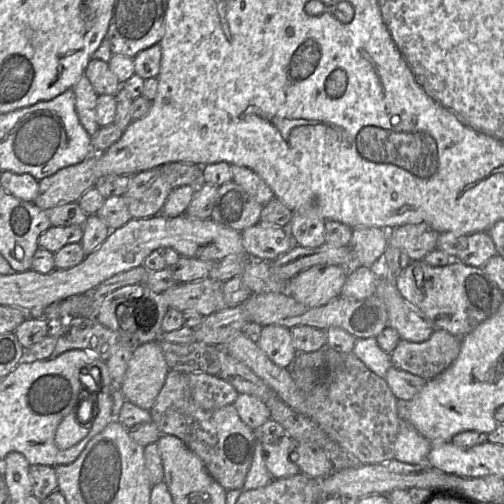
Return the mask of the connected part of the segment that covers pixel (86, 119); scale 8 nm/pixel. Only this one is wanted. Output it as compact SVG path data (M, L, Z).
M85 75L73 86L75 109L81 125L92 137L100 128L97 122L96 105L98 94Z

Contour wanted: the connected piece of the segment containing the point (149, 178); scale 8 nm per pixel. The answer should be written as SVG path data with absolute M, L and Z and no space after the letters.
M156 166L131 176L122 197L132 218L142 219L158 215L171 191L162 168Z

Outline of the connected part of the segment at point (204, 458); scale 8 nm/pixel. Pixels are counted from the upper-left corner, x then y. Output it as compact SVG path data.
M174 370L168 371L165 383L150 409L152 421L162 434L181 439L225 490L241 489L254 456L254 430L241 420L233 405L213 411L198 407L192 399L186 375Z

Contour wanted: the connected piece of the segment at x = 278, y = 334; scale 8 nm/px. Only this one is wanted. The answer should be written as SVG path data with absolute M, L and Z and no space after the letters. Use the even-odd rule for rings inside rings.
M281 325L262 327L257 345L277 366L290 369L297 351L289 328Z

